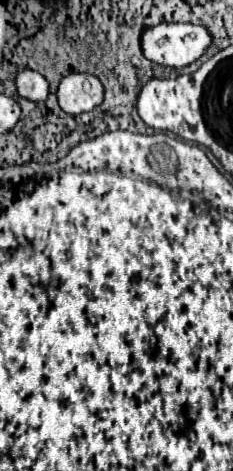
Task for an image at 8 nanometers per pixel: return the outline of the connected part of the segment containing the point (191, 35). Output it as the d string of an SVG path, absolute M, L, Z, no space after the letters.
M162 23L142 35L144 57L176 69L198 61L210 43L212 35L208 29L192 23Z

